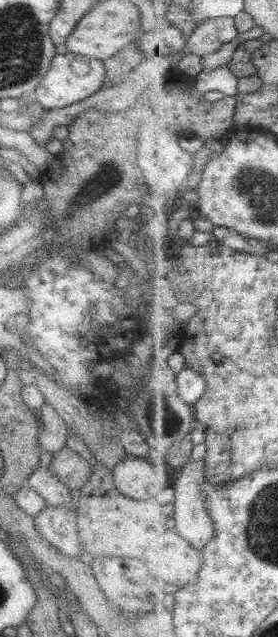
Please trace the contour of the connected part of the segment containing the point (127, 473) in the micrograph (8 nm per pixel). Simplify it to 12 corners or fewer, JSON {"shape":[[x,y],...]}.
{"shape":[[129,456],[112,469],[119,493],[150,499],[167,485],[172,464]]}

